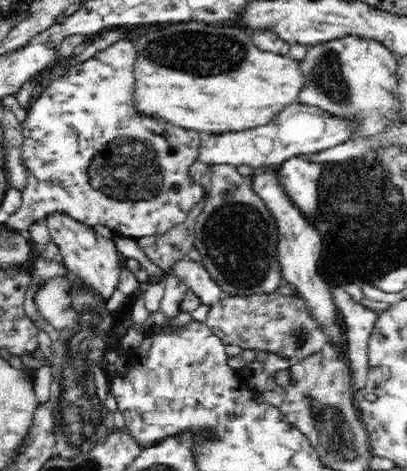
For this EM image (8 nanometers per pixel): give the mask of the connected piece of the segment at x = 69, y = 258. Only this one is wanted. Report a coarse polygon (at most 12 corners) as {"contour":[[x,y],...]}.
{"contour":[[67,215],[46,223],[66,268],[109,302],[125,261],[114,238]]}

